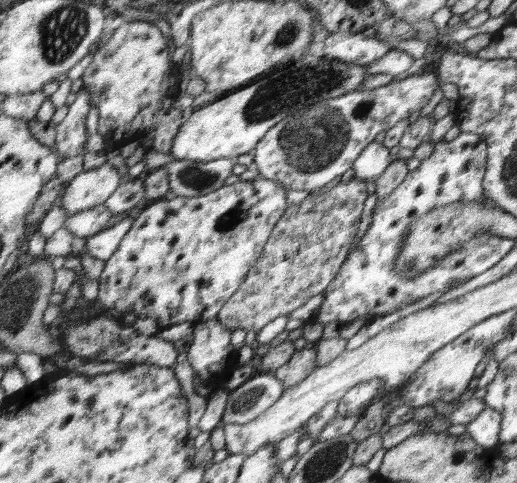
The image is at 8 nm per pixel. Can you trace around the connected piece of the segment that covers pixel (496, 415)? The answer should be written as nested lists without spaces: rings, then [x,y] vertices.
[[[486,407],[476,418],[466,424],[466,431],[477,443],[488,449],[501,448],[501,418],[499,410]]]

